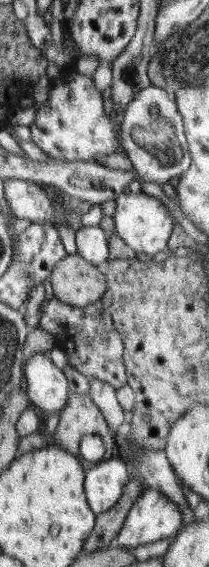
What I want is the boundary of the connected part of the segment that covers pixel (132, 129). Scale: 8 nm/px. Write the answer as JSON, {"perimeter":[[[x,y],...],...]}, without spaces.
{"perimeter":[[[151,85],[133,94],[132,100],[124,107],[120,125],[120,141],[124,153],[136,171],[140,182],[161,185],[174,182],[190,164],[190,155],[185,147],[185,137],[177,137],[177,131],[171,121],[181,121],[175,113],[175,102],[166,91]]]}

